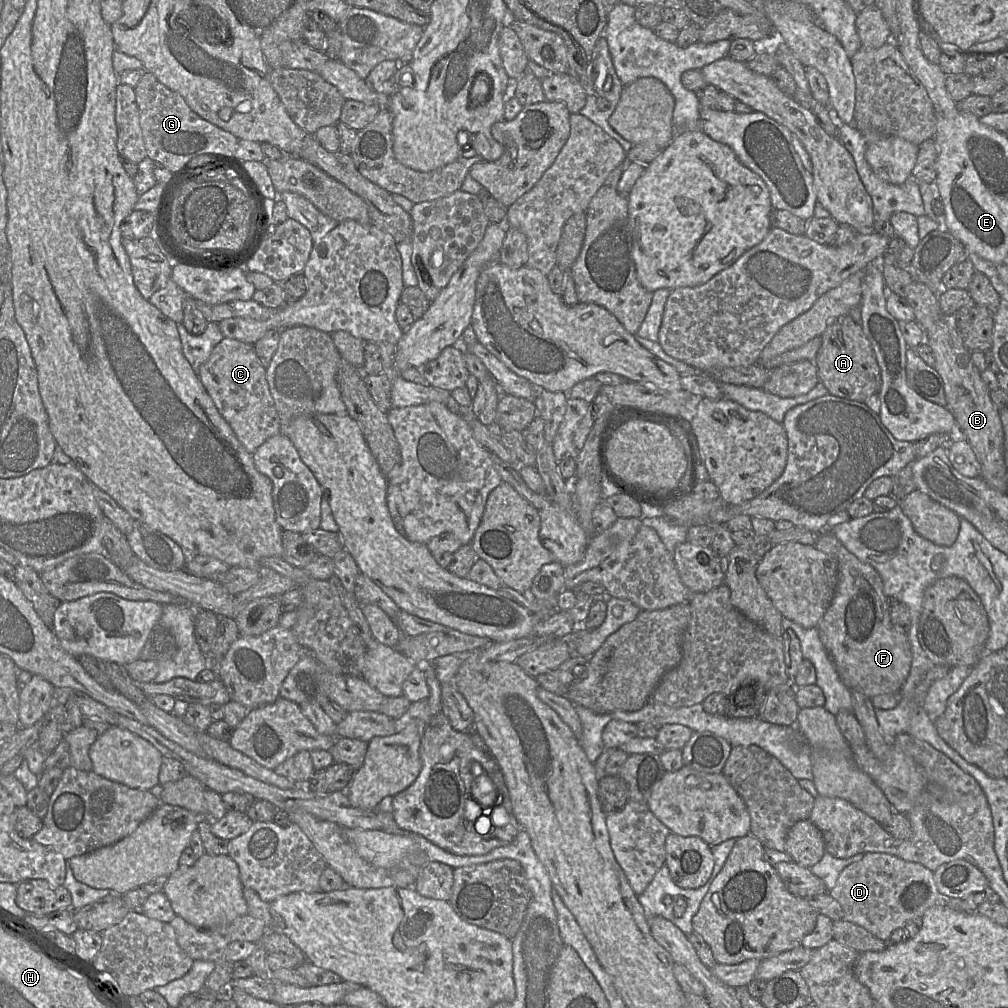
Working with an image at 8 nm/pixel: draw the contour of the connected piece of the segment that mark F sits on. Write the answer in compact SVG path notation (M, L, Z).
M829 530L816 535L815 547L838 561L836 591L817 628L820 640L832 658L841 680L850 690L860 691L869 698L900 692L911 671L911 645L906 630L898 628L891 620L889 597L884 594L880 574L870 564L860 561L849 552Z

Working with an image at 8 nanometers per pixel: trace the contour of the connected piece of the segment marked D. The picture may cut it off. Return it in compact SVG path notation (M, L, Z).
M867 852L859 861L845 867L841 871L836 885L827 893L841 905L843 919L865 928L883 941L888 941L891 933L897 928L904 928L909 920L922 917L927 909L942 899L930 869L920 863L906 861L895 855L882 852Z

